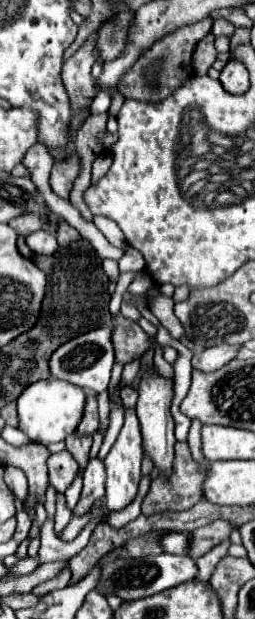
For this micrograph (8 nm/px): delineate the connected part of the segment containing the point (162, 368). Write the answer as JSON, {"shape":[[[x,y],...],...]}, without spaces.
{"shape":[[[160,346],[155,348],[153,357],[153,363],[157,369],[157,372],[165,378],[174,378],[174,371],[172,365],[170,365],[163,358],[163,351]]]}

